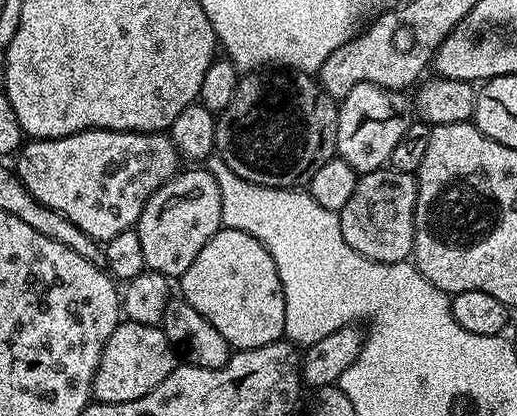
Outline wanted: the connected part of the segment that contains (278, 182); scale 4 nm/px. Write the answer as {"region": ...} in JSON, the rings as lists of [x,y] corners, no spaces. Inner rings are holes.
{"region":[[[255,70],[243,75],[232,102],[216,116],[214,152],[240,178],[269,188],[309,185],[314,174],[336,156],[336,126],[339,101],[322,91],[311,73],[297,70]]]}

